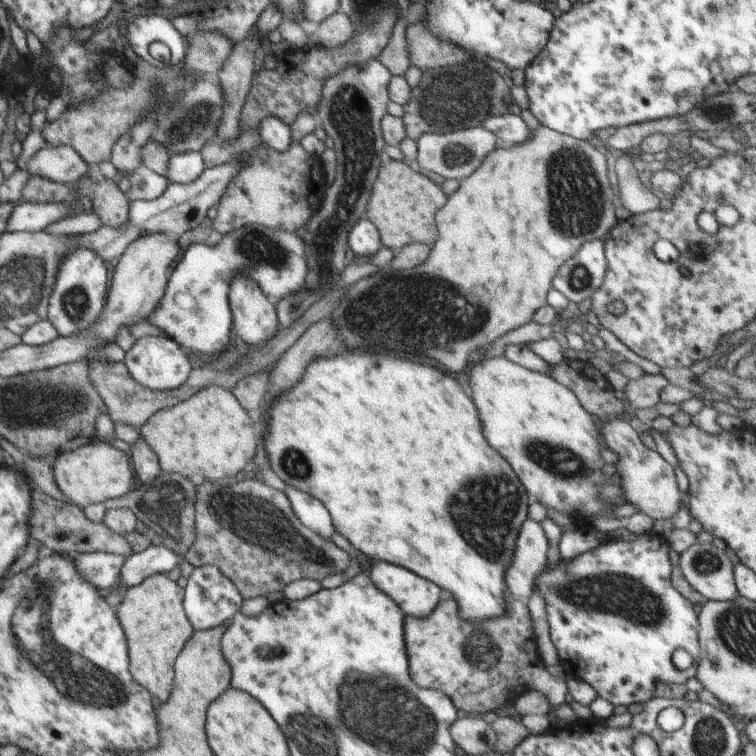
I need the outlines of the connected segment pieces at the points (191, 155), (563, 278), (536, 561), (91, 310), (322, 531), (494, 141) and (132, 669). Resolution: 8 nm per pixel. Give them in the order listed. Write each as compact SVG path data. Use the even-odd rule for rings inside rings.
M186 151L173 154L169 158L168 168L168 182L185 185L196 180L205 169L205 165L200 151Z
M600 240L584 242L578 253L572 256L554 276L552 287L558 290L560 294L564 294L570 301L570 304L578 305L587 298L591 298L596 290L601 288L604 276L608 270L608 260L606 260L604 252L604 244Z
M526 519L515 550L512 566L506 571L508 591L520 598L530 598L538 576L544 575L549 557L549 542L539 522Z
M73 249L59 266L57 279L47 306L47 319L60 336L72 336L92 327L99 319L109 293L108 266L91 249Z
M291 485L279 486L289 502L292 503L293 511L296 512L300 522L312 532L332 541L336 527L332 524L330 513L324 504L314 496L310 496L307 492L302 492Z
M481 125L460 131L436 132L434 126L430 126L430 133L425 133L416 141L418 145L418 164L423 173L434 172L445 179L456 179L462 181L471 176L484 162L484 158L498 148L500 143L494 134Z
M154 574L141 584L124 589L122 602L115 608L128 642L129 672L160 703L170 697L176 658L195 632L184 611L184 594L184 588L167 574Z

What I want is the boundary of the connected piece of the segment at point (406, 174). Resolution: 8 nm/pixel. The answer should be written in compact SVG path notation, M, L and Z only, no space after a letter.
M386 157L377 174L365 217L378 228L382 247L396 252L411 243L433 246L438 236L436 214L448 202L442 188L408 164Z

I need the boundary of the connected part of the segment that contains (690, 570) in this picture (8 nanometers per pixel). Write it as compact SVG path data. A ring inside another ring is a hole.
M696 543L681 552L679 566L690 586L708 601L731 601L738 595L733 565L714 543Z

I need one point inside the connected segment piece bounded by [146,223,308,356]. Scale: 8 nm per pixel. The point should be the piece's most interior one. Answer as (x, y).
(195, 312)

